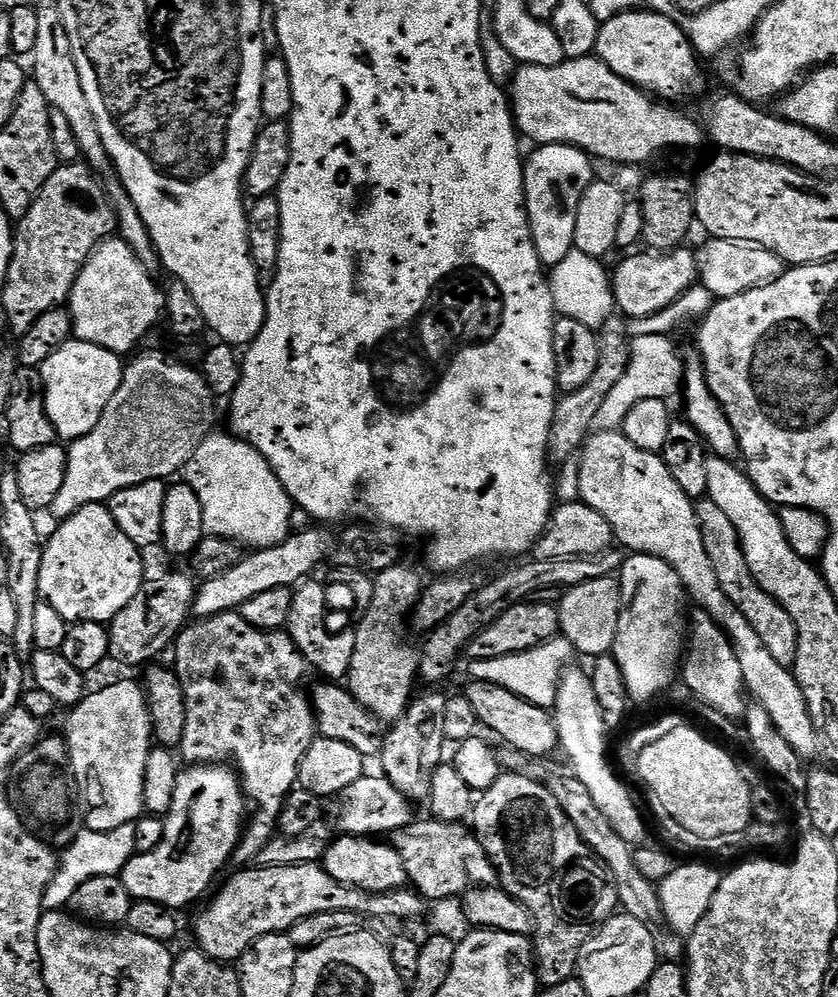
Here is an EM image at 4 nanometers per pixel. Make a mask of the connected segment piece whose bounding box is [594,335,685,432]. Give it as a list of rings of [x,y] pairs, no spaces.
[[[642,335],[631,339],[631,360],[622,379],[610,390],[608,397],[602,402],[597,417],[594,418],[596,432],[610,432],[621,429],[627,414],[646,398],[658,398],[665,401],[676,393],[683,385],[685,365],[673,344],[674,340],[664,335]]]

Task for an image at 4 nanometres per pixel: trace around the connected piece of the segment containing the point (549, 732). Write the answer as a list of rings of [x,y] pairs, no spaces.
[[[473,679],[471,683],[472,685],[466,689],[466,695],[474,706],[474,714],[478,714],[485,729],[488,727],[494,735],[501,736],[507,747],[517,748],[528,758],[548,756],[552,751],[557,751],[560,736],[556,732],[556,722],[549,709],[534,706],[518,694],[497,684],[478,679]]]

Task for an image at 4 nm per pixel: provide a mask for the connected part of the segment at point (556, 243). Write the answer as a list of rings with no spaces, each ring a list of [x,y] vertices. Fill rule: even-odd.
[[[541,144],[535,151],[532,157],[524,160],[524,209],[528,211],[528,225],[540,263],[551,266],[562,262],[562,258],[566,258],[566,254],[570,254],[576,247],[574,222],[578,222],[578,202],[582,202],[582,194],[586,194],[586,190],[594,182],[594,160],[583,148],[575,148],[569,144]]]

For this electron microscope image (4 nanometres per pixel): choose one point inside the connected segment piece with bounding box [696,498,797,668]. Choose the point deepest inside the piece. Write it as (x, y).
(775, 627)

